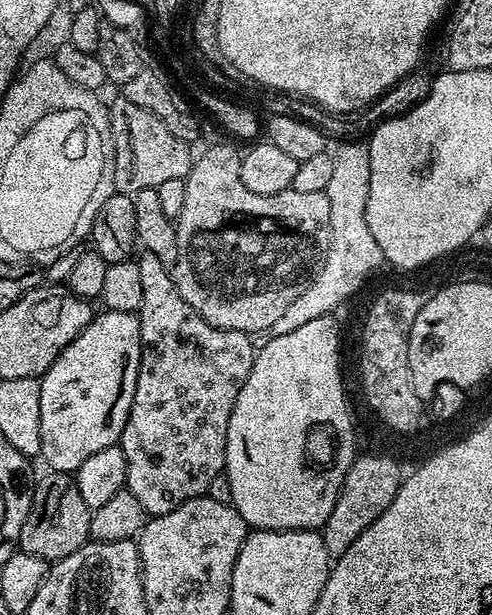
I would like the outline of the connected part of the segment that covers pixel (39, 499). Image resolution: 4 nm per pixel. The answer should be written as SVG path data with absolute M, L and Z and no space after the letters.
M46 472L39 482L37 479L33 487L30 511L24 520L24 528L20 528L18 550L47 560L68 557L91 541L91 513L88 504L84 504L83 498L80 497L80 488L76 488L71 475Z

